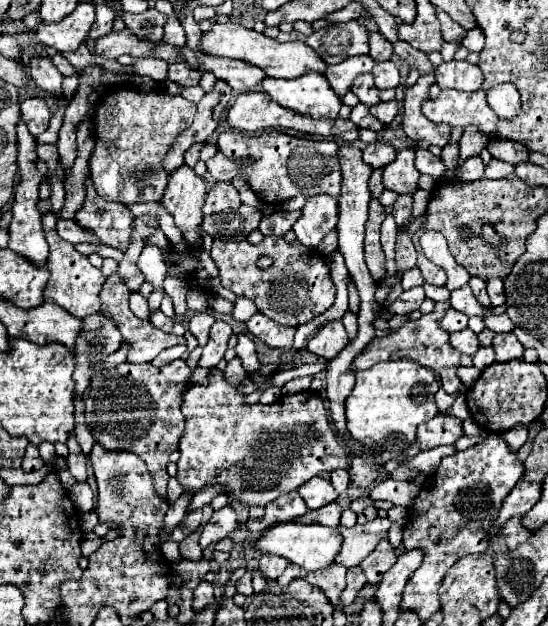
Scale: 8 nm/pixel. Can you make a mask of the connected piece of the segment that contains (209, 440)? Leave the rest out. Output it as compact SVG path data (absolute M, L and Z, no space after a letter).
M214 369L210 375L210 383L206 387L190 387L184 395L182 413L186 419L184 433L180 437L180 459L178 459L178 475L180 485L188 489L202 489L204 483L216 485L226 483L230 493L242 501L244 505L266 505L274 501L278 495L296 491L302 483L320 475L322 471L348 469L346 449L338 443L334 431L330 429L328 409L324 401L314 391L304 391L296 395L284 395L274 405L244 405L244 395L236 391L236 387L228 385L222 377L222 371Z

